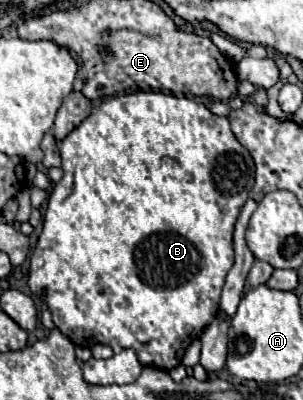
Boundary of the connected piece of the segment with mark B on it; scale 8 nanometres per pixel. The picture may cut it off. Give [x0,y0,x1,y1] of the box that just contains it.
[28,91,254,371]

